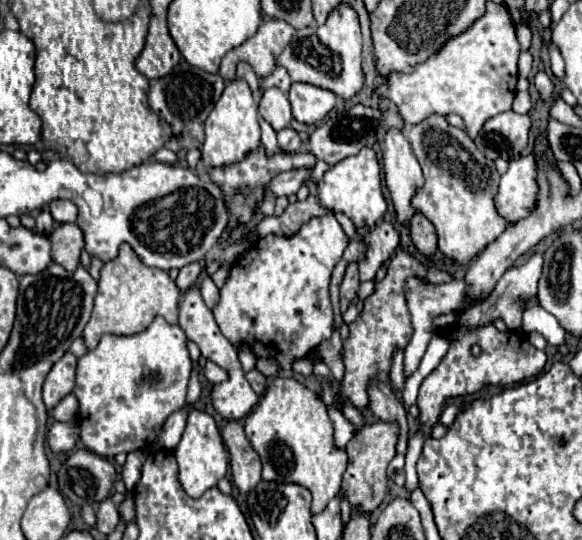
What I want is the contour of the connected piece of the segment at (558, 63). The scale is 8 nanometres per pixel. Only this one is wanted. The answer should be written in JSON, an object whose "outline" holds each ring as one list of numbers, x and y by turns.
{"outline":[[552,45,552,47,550,47,550,59,552,59,552,73,562,81,562,79,564,79,564,75,566,75,566,71,564,71,564,59,560,57,560,53,558,53,556,45]]}

